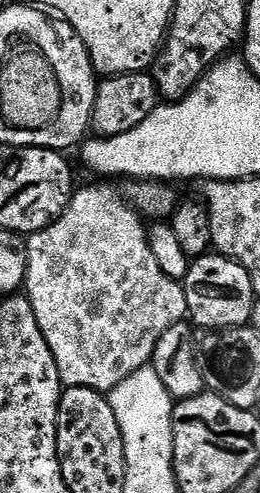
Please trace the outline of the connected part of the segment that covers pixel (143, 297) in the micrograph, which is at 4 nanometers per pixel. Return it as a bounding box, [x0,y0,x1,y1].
[24,184,184,394]

